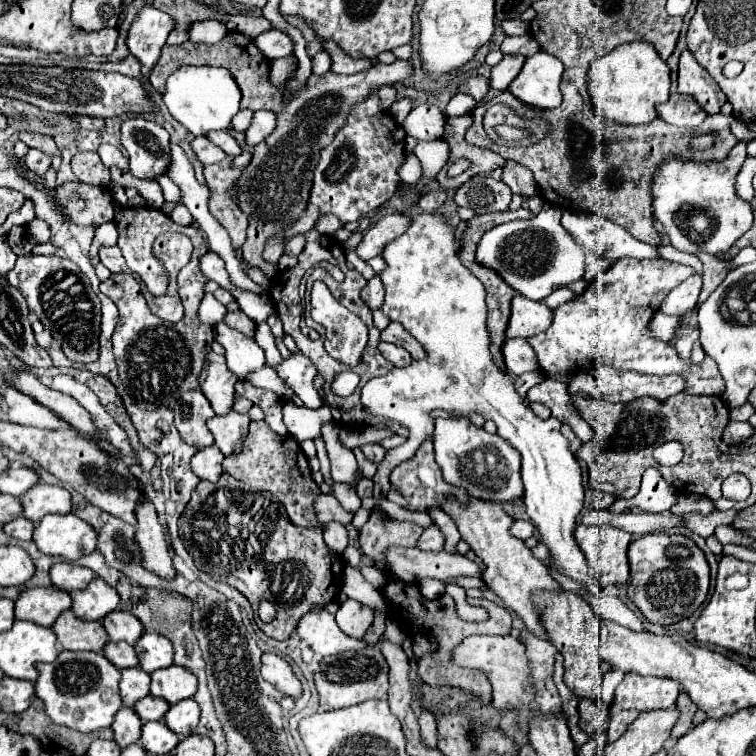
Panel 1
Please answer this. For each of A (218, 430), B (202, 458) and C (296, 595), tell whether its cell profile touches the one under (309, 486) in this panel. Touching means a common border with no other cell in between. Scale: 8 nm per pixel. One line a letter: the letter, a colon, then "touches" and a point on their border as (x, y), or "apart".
A: touches (243, 441)
B: touches (221, 464)
C: touches (271, 493)

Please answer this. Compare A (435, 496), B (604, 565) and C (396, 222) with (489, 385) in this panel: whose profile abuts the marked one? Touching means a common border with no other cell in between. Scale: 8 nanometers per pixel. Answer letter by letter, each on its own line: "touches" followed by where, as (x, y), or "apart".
A: touches (406, 459)
B: touches (580, 549)
C: touches (400, 235)

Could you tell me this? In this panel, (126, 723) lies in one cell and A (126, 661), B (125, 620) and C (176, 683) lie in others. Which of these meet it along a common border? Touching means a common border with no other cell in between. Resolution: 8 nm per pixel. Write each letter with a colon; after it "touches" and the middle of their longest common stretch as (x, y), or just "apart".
A: apart
B: apart
C: apart

